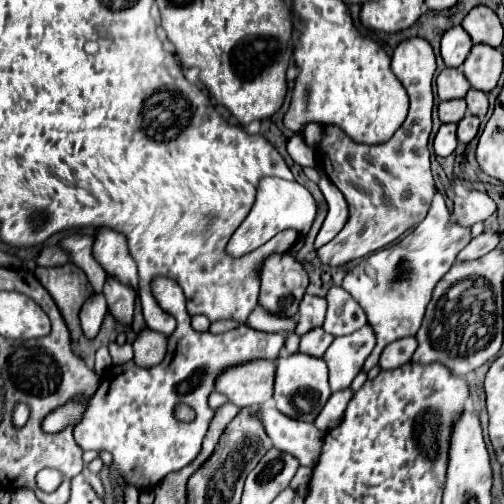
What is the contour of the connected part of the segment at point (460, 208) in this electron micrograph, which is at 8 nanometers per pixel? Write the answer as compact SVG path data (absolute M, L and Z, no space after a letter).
M471 190L465 198L455 198L455 210L453 218L461 226L471 226L475 222L487 220L495 212L495 202L489 198L487 192Z

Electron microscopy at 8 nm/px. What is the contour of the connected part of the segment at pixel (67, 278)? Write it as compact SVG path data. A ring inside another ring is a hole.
M65 264L57 268L37 268L35 276L57 302L63 320L71 332L71 340L73 344L77 344L77 340L81 338L79 310L91 294L91 284L87 276L75 264Z

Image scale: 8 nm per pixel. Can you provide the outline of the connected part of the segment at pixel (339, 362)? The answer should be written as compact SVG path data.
M369 324L353 334L335 338L327 348L323 360L329 366L329 384L333 392L349 388L353 378L361 372L367 356L375 348L375 334Z

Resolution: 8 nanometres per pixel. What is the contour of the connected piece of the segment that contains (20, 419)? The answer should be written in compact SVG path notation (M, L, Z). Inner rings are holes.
M17 404L15 410L13 410L11 420L13 420L13 426L15 426L15 428L25 426L27 420L29 420L29 406L25 406L25 404Z

